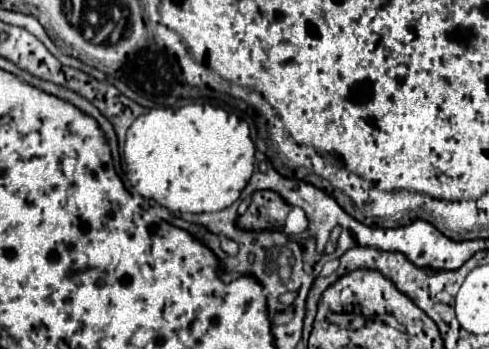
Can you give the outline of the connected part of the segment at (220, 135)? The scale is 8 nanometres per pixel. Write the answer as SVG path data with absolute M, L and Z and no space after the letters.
M190 102L181 108L157 108L139 116L127 130L125 166L135 190L171 212L217 212L239 200L253 174L255 146L249 124L219 106Z

